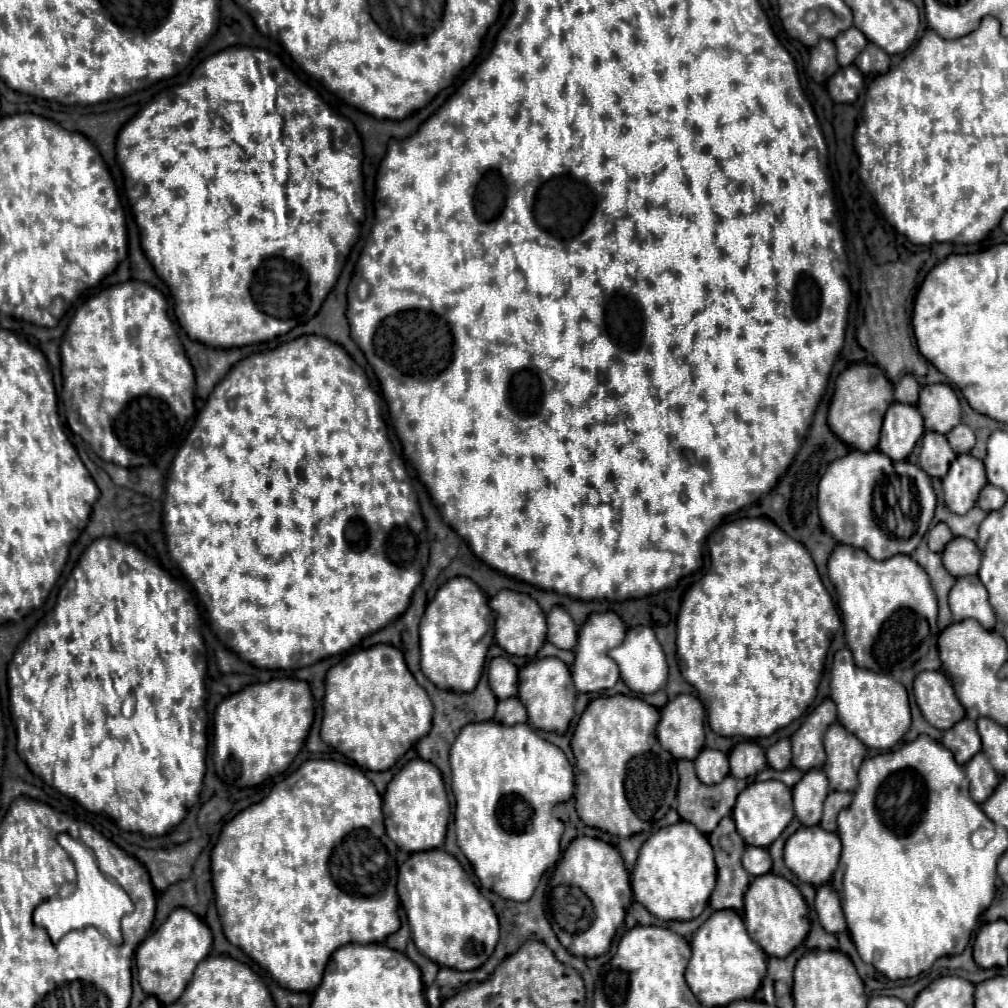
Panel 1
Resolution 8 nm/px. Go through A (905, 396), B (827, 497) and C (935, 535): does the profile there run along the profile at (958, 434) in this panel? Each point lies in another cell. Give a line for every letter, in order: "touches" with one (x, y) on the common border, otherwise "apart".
A: apart
B: apart
C: apart

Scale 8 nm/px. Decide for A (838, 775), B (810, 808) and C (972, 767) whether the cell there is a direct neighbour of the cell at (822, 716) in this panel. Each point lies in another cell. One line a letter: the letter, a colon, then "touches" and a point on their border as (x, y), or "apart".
A: touches (823, 744)
B: touches (812, 768)
C: apart

